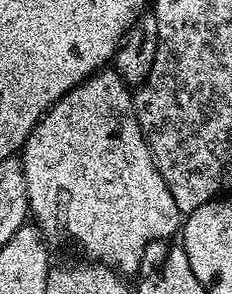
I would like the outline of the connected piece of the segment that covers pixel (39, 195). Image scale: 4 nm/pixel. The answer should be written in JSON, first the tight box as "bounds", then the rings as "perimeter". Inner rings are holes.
{"bounds":[21,68,180,275],"perimeter":[[[114,68],[96,71],[56,101],[28,135],[21,160],[27,184],[27,207],[48,242],[55,243],[58,237],[68,233],[88,253],[84,253],[88,258],[117,267],[120,274],[127,275],[130,269],[138,267],[154,241],[163,241],[180,232],[179,208],[165,179],[161,179],[161,171],[157,171],[137,123],[132,90]]]}

